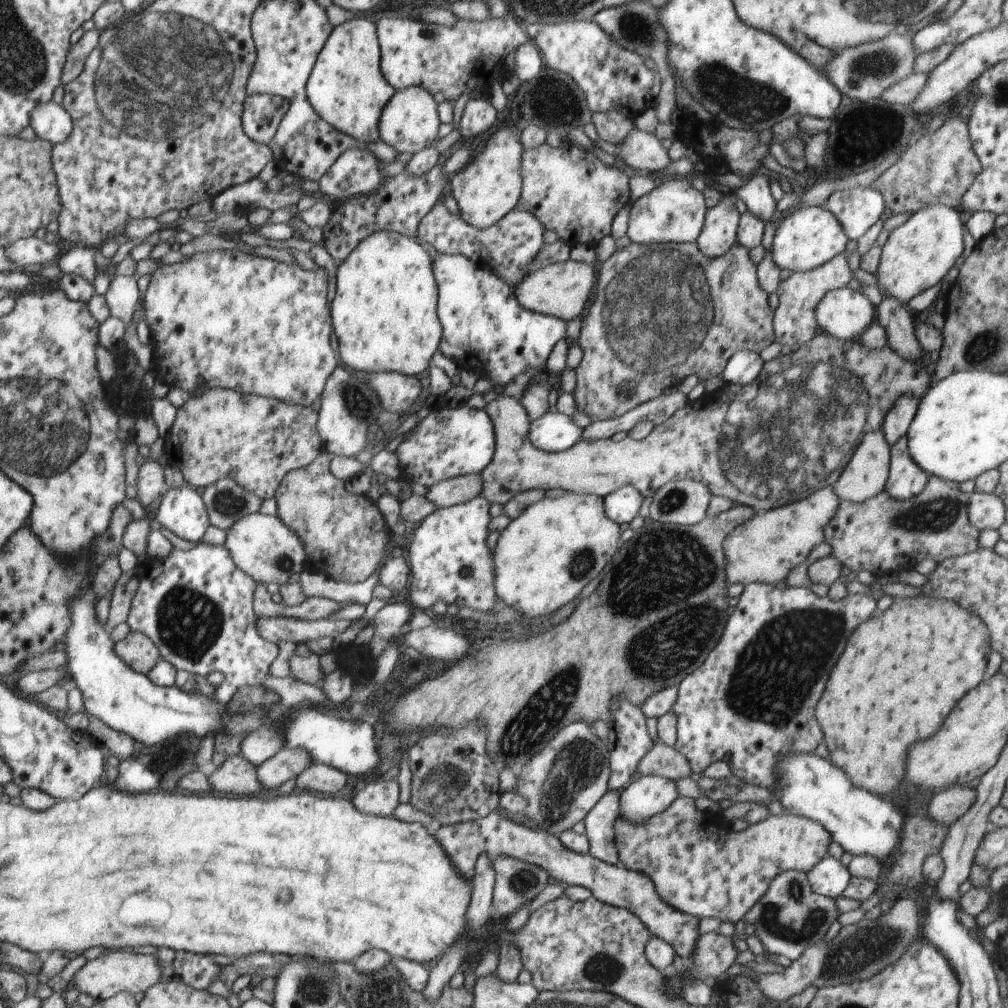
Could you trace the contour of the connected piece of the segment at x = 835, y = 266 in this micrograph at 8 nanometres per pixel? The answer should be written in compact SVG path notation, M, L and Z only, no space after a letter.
M845 253L837 254L814 270L793 272L789 278L779 284L776 292L779 298L779 306L776 308L773 318L776 342L779 342L782 346L803 345L815 337L816 330L818 330L815 311L818 302L826 292L845 287L853 278L853 273L848 267L846 257Z

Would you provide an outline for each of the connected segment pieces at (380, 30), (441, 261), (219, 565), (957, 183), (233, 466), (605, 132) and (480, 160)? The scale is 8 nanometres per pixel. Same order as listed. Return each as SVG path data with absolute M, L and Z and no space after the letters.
M508 14L505 17L488 17L483 21L458 19L452 27L437 23L416 20L406 17L383 17L376 23L377 38L381 50L382 76L397 90L404 90L411 86L422 87L429 92L438 104L442 102L456 102L464 94L472 94L474 90L478 94L486 94L489 88L482 83L488 78L482 77L482 70L486 72L486 64L496 68L504 64L504 60L512 50L520 48L521 44L528 42L529 36L522 30L516 17Z
M439 254L433 262L433 273L438 286L437 314L443 326L442 340L439 342L440 354L454 361L465 358L470 367L483 372L483 376L494 386L505 387L521 372L524 374L532 368L544 368L554 344L566 338L565 320L520 308L513 286L484 266L480 268L475 265L467 256Z
M196 544L190 550L173 547L168 558L148 557L134 568L138 578L138 588L132 598L127 624L131 632L142 632L159 648L160 660L168 661L178 670L186 670L192 676L208 676L214 670L220 670L226 681L224 689L213 694L220 704L227 704L236 690L245 687L258 687L268 677L270 664L278 656L278 645L262 640L256 632L254 616L255 590L259 586L253 577L248 576L235 563L231 551L222 546Z
M955 114L948 115L934 134L924 130L922 136L915 137L898 162L880 174L868 188L882 194L885 206L894 215L915 213L929 204L960 209L964 194L980 172L982 166L972 148L968 123Z
M210 388L178 409L170 432L164 437L163 452L169 465L182 472L185 482L195 488L208 487L223 478L232 478L244 490L262 500L274 497L281 480L291 471L314 462L324 450L318 434L318 412L312 406L289 404L284 400L244 394L230 388Z
M617 110L593 113L591 122L599 138L615 145L620 144L624 136L628 136L630 130L635 129L633 119L620 114Z
M500 126L499 130L490 136L489 140L484 146L484 150L476 152L472 158L458 171L449 178L449 191L454 197L460 210L460 216L462 220L466 221L466 224L474 226L484 230L490 228L493 224L496 224L503 216L506 216L508 212L514 209L518 201L520 200L521 188L522 188L522 176L520 174L520 165L522 160L523 148L518 136L517 128L514 126Z

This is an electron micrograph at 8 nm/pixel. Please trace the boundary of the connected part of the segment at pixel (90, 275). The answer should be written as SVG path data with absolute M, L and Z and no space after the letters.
M76 245L72 250L58 256L56 264L64 275L77 274L92 284L96 276L96 249Z

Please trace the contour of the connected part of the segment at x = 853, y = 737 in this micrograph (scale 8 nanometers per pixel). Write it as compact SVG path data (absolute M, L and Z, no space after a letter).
M914 596L910 598L897 598L892 605L883 612L876 613L872 617L872 620L860 624L856 628L856 632L852 632L840 660L836 662L832 674L830 674L830 680L826 684L826 690L816 706L816 720L820 724L820 728L824 730L824 738L826 738L826 746L828 746L828 752L830 752L830 760L834 766L840 766L848 776L850 780L860 786L860 788L866 788L868 792L872 794L890 794L894 792L900 782L904 780L904 774L906 774L906 756L908 756L908 748L918 742L918 740L926 740L930 736L934 736L942 722L946 720L946 716L952 712L952 708L956 706L956 702L968 692L972 690L974 686L978 686L982 682L986 664L988 664L988 656L991 653L991 640L988 626L984 624L982 618L974 612L968 612L968 610L962 608L958 603L942 598L933 598L923 596Z

